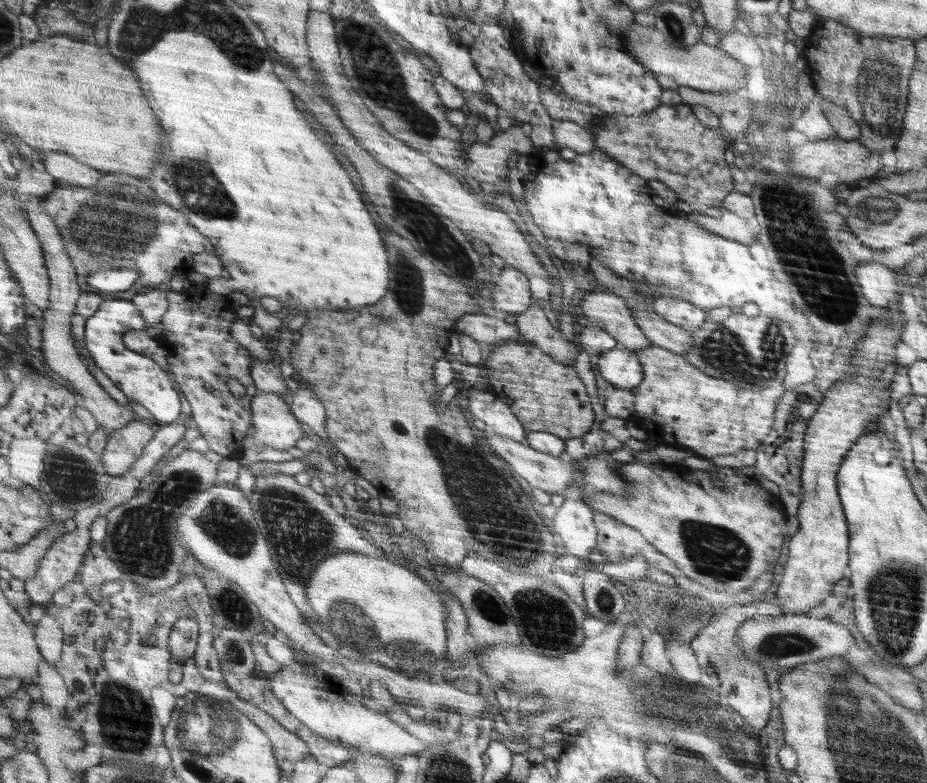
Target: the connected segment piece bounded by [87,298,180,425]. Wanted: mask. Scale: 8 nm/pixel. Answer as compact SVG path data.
M133 300L106 301L92 318L87 320L87 345L96 364L129 396L147 408L159 425L172 423L180 416L180 396L172 390L168 376L162 368L141 353L130 350L124 344L124 336L130 330L144 330L146 321Z

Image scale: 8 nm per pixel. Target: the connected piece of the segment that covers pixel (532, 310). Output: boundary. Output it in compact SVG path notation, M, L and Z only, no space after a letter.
M532 296L532 305L528 310L517 316L515 325L518 327L519 336L516 341L530 342L545 352L554 361L572 366L570 355L578 353L580 349L576 344L567 340L560 329L556 329L546 317L544 307Z

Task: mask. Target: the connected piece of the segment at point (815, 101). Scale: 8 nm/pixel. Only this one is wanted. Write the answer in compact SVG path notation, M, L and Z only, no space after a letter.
M816 93L802 115L793 122L793 130L805 134L808 141L816 142L835 137L836 130L830 126L829 119L822 112L822 101L823 98Z

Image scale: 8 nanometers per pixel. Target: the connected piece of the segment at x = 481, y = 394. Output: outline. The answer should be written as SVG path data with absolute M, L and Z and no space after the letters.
M475 387L469 390L468 410L474 419L485 422L490 433L525 442L527 432L517 416L509 409L508 404L487 389Z

